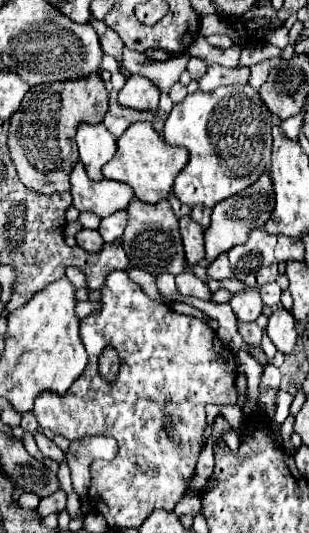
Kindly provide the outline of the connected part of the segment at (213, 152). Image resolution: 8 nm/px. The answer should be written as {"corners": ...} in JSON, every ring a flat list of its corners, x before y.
{"corners":[[250,85,242,87,218,87,212,93,196,91,188,95,182,103,176,103,172,113,164,123,164,139,170,145,186,147,190,153,190,161,184,171,178,175,172,193,178,197,180,203,194,207,214,207,216,203,240,193,248,185,256,183,258,177,270,167,270,153,272,153,272,115,268,107,262,103,256,89]]}

